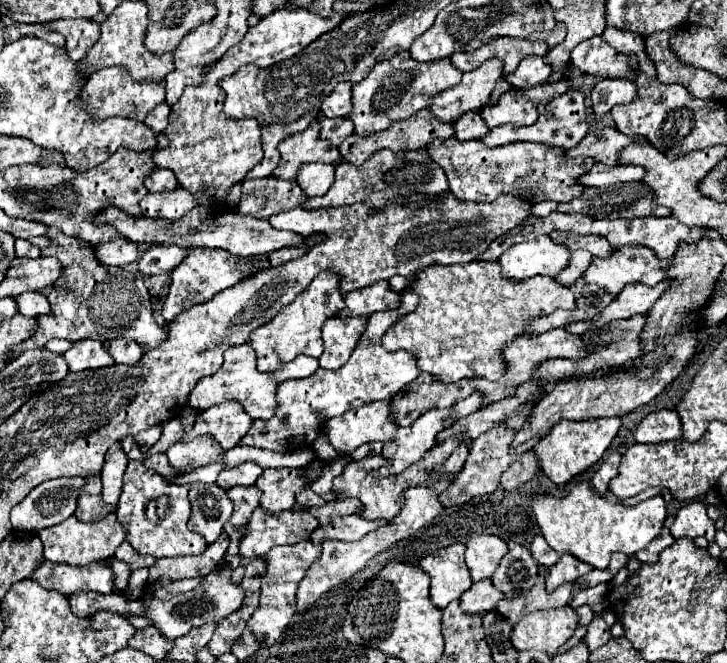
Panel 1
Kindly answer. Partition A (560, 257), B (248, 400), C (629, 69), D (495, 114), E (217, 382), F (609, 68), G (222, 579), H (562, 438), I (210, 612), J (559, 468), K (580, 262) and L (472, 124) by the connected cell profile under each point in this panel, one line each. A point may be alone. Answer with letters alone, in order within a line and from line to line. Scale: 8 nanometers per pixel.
A
B E
C F
D
G I
H J
K
L

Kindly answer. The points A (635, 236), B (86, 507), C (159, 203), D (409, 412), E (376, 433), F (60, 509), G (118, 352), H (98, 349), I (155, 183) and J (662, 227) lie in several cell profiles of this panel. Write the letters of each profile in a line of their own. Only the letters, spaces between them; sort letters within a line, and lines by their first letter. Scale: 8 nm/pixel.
A J
B
C
D
E
F
G
H
I

